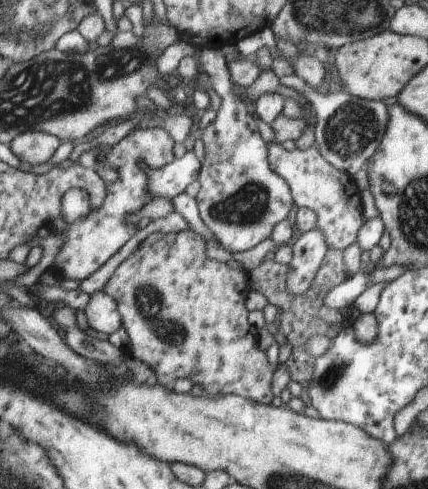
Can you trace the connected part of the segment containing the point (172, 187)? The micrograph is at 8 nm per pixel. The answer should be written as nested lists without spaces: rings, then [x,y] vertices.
[[[186,151],[176,161],[156,168],[147,175],[147,193],[151,199],[171,199],[174,195],[182,194],[186,185],[197,179],[200,168],[201,163],[192,151]]]

